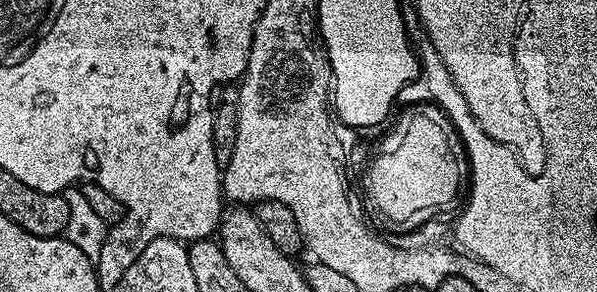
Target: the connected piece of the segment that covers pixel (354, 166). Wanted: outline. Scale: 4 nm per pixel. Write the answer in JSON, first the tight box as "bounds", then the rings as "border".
{"bounds":[327,67,475,243],"border":[[[419,67],[419,71],[413,74],[413,81],[403,83],[396,92],[395,103],[388,108],[385,117],[378,122],[366,127],[365,125],[357,125],[350,127],[348,121],[344,120],[340,109],[329,113],[327,109],[327,131],[331,135],[331,143],[329,144],[329,154],[331,154],[331,163],[335,163],[335,176],[339,178],[339,191],[343,191],[343,203],[347,203],[347,211],[351,211],[351,219],[355,219],[355,223],[359,223],[359,227],[363,227],[363,231],[367,231],[367,235],[371,235],[371,239],[378,239],[379,243],[385,241],[394,241],[395,237],[391,237],[393,233],[393,221],[389,221],[389,217],[379,209],[379,202],[376,202],[375,195],[371,189],[371,163],[373,159],[378,159],[381,154],[382,146],[386,139],[390,139],[393,127],[387,127],[387,118],[391,117],[395,121],[393,109],[403,109],[403,111],[412,111],[418,107],[425,107],[425,103],[433,103],[433,109],[437,109],[439,115],[446,119],[447,123],[457,127],[457,140],[459,152],[462,152],[464,164],[467,167],[466,179],[468,184],[463,197],[465,199],[475,199],[475,159],[471,159],[471,147],[467,147],[467,139],[463,136],[463,131],[459,128],[459,123],[455,123],[455,118],[451,115],[451,111],[447,111],[447,107],[443,107],[443,103],[439,103],[439,99],[435,99],[435,95],[431,95],[431,91],[427,91],[427,75],[425,68]]]}

